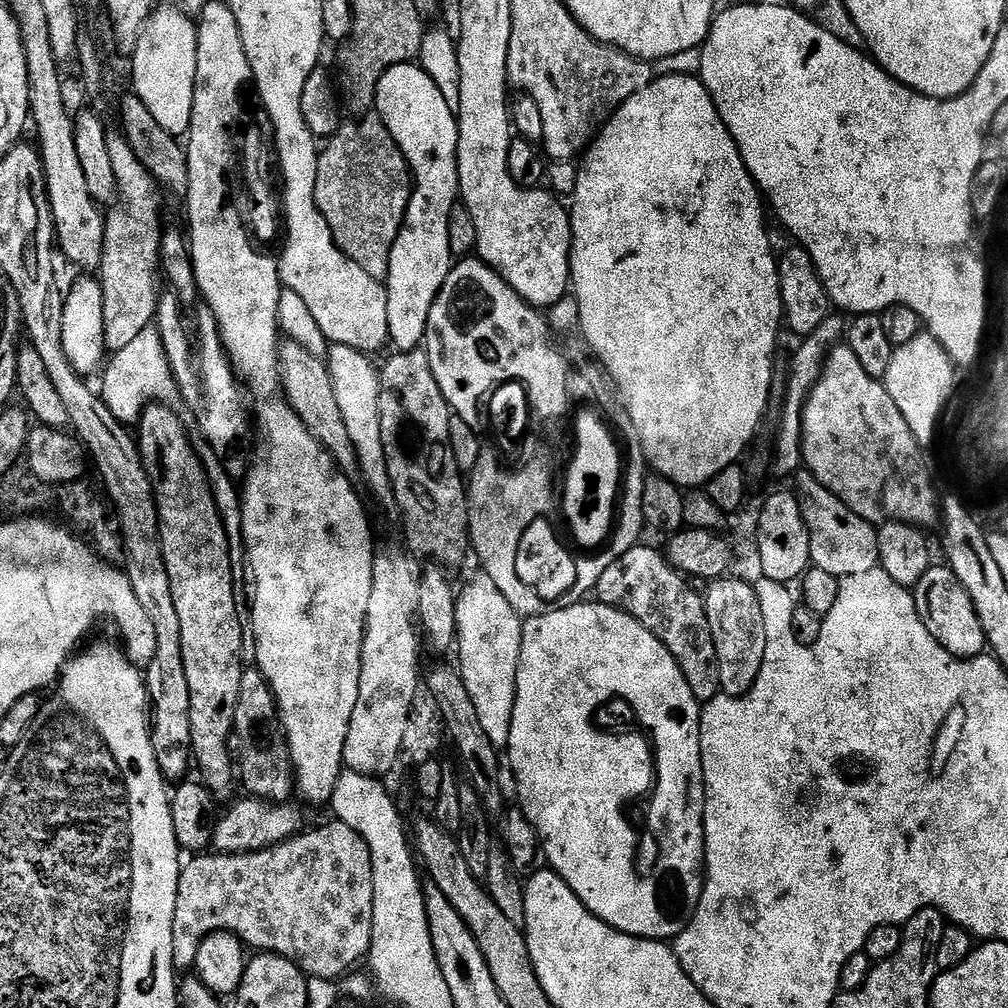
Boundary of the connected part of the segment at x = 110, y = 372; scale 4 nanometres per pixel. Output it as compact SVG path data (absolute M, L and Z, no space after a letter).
M155 326L142 330L131 343L111 353L103 372L104 405L108 407L110 414L114 414L114 418L118 418L126 426L135 425L148 405L154 403L171 405L172 399L177 399L176 376L172 373L160 330Z

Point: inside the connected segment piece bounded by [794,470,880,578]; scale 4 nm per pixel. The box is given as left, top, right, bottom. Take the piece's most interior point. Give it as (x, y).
(843, 543)

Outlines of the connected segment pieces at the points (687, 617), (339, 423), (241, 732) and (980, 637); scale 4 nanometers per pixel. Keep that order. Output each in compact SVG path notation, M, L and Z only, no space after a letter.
M641 542L626 550L618 562L613 562L600 575L594 589L595 599L642 622L674 654L682 674L690 682L690 690L694 690L694 698L701 702L712 700L721 695L718 650L714 650L714 634L706 618L703 595L692 587L684 573L672 567L661 549L659 552L647 548L646 544Z
M285 339L280 346L280 381L282 383L283 399L302 418L306 430L328 453L334 462L349 476L360 476L358 450L350 440L350 430L346 428L346 421L342 418L342 409L338 406L338 394L334 394L334 382L323 359L310 354L298 342Z
M246 670L242 674L242 686L238 690L238 706L236 707L236 735L242 738L242 756L238 761L238 780L249 797L267 800L270 804L283 804L293 799L296 792L296 771L292 769L292 755L284 726L280 722L280 709L276 706L276 696L259 670Z
M933 566L926 570L920 581L914 586L916 609L924 620L924 625L934 634L934 638L952 656L959 656L962 660L973 660L975 656L985 655L988 648L986 630L978 618L978 610L974 610L974 602L958 582L951 568L947 566Z

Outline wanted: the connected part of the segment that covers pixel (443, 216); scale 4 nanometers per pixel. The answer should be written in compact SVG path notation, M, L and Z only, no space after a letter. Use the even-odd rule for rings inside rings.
M416 62L395 64L382 74L374 112L384 121L394 142L398 142L414 177L412 197L404 215L404 225L390 254L386 281L391 347L402 352L414 352L425 343L430 310L454 263L448 223L450 210L460 195L456 161L460 125L457 113L447 105L430 74Z

